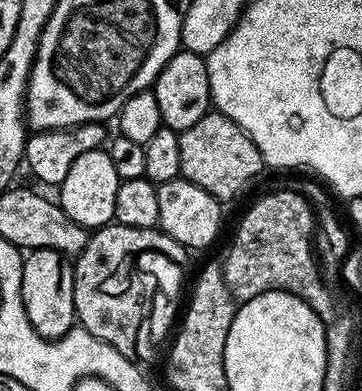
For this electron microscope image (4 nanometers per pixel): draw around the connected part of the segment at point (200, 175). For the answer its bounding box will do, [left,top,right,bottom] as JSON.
[178,109,266,200]

